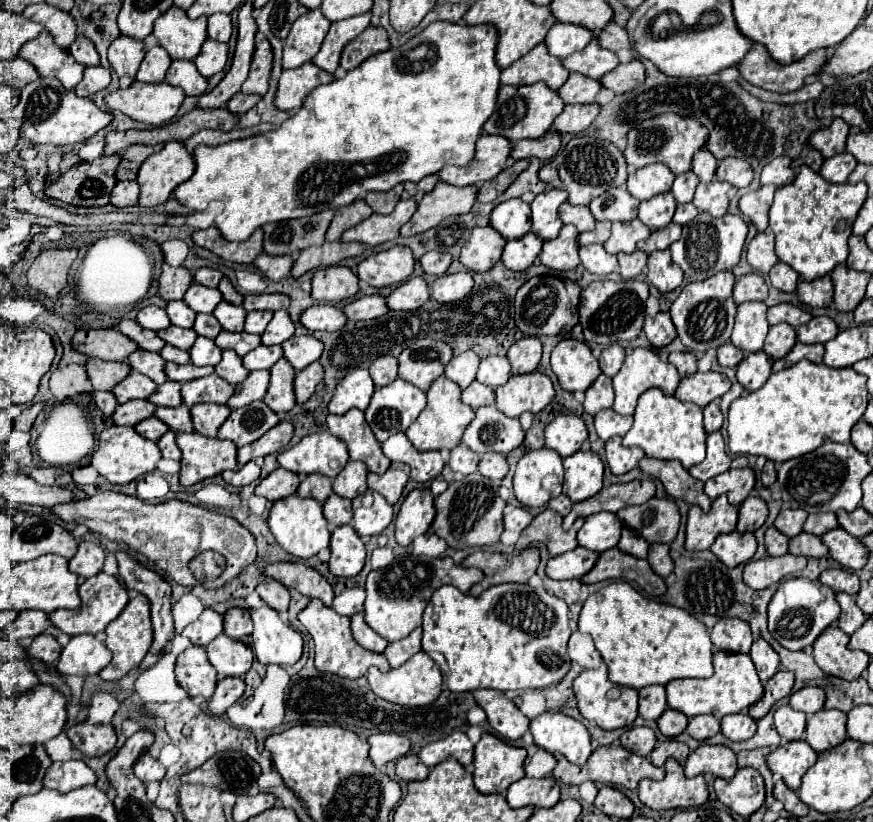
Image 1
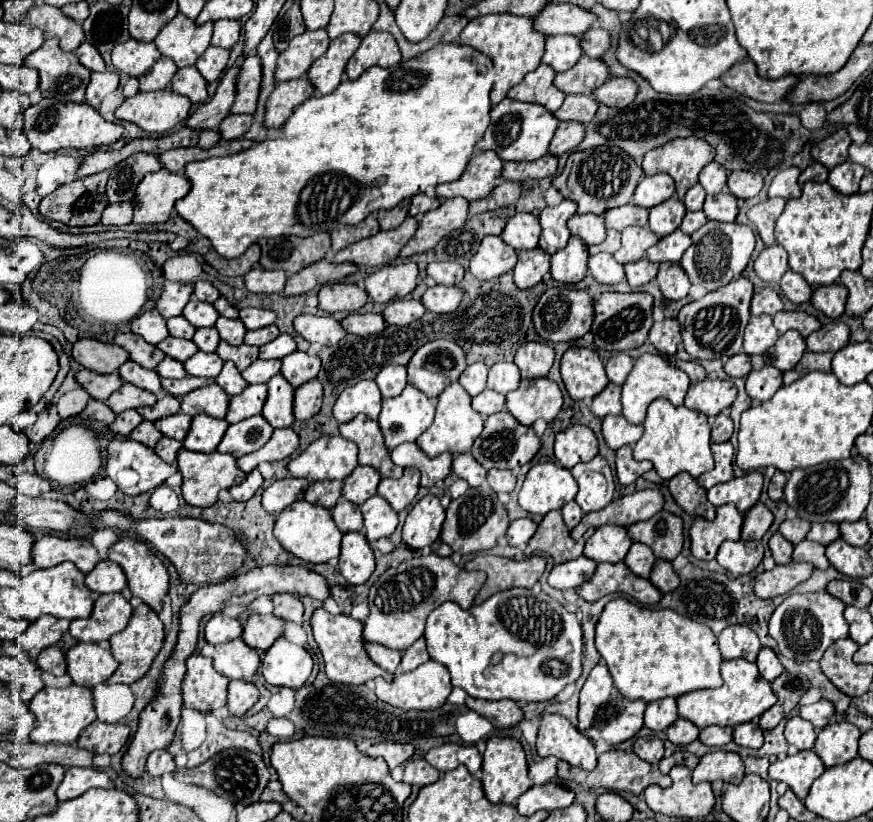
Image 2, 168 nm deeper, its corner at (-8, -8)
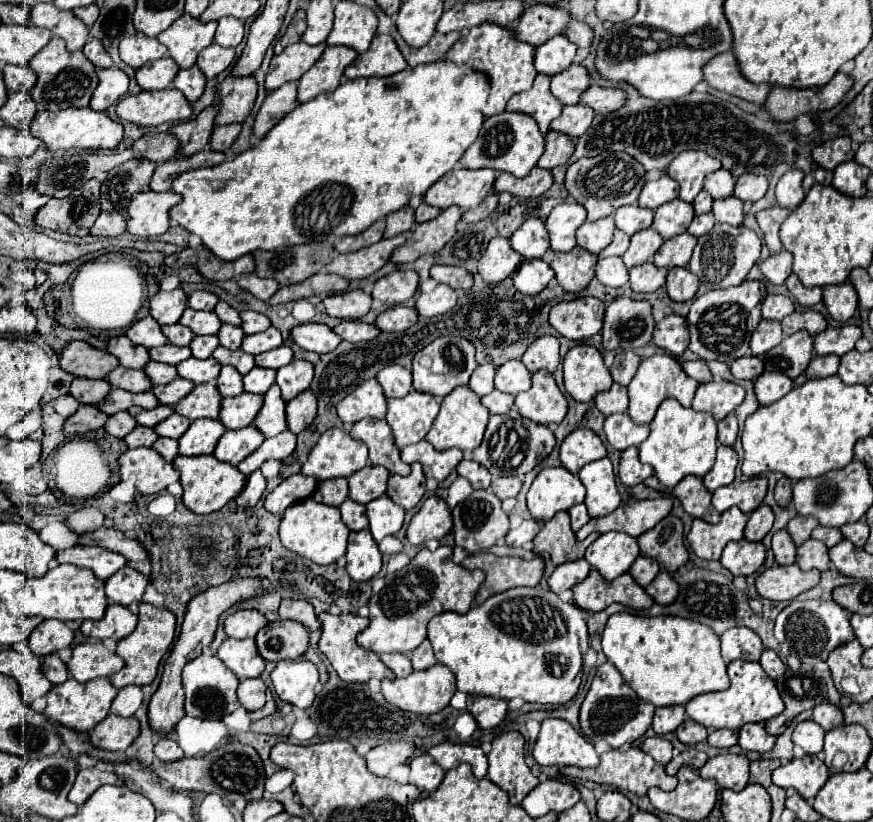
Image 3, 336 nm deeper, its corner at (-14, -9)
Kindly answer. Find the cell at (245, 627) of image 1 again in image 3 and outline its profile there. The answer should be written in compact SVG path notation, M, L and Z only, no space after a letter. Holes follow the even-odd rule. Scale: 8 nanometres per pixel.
M270 622L264 630L256 636L258 652L266 662L280 662L280 660L298 660L308 650L308 630L294 622Z

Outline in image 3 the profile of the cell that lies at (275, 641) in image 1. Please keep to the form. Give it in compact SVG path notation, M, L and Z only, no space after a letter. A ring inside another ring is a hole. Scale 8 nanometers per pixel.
M304 658L282 660L272 672L272 682L282 702L288 702L296 708L310 708L316 698L318 670Z

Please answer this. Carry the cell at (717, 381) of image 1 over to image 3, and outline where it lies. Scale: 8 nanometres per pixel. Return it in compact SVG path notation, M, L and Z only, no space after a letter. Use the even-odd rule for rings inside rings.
M706 382L700 384L692 402L694 410L710 412L714 420L726 418L736 406L740 406L744 400L744 388L734 382Z

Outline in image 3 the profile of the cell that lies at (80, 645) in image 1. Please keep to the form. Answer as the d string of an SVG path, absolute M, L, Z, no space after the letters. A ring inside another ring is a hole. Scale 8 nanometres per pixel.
M88 640L72 648L72 658L68 660L68 670L78 682L88 682L92 678L110 678L122 670L124 662L116 652L110 652L102 642Z

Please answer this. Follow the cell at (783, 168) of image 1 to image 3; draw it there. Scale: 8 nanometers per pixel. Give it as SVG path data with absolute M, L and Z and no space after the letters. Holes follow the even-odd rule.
M798 168L786 172L778 180L778 184L776 184L776 198L778 198L778 204L780 206L794 210L804 200L802 180L804 180L804 172L798 170Z

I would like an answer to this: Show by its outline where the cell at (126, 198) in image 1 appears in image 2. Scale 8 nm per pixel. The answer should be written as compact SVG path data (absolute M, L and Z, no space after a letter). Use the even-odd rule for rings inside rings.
M132 201L108 205L100 219L100 223L104 225L126 225L130 221L132 221Z

